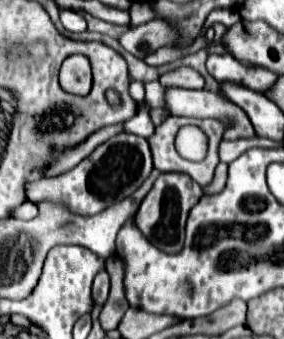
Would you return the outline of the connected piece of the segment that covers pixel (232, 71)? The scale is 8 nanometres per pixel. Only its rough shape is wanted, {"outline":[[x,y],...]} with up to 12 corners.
{"outline":[[210,54],[206,68],[218,82],[238,82],[246,68],[234,56]]}

